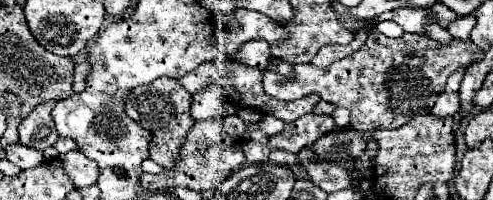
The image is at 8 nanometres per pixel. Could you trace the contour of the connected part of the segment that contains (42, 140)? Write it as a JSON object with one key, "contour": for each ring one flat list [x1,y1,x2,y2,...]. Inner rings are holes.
{"contour":[[56,101,40,103,34,107,34,111,20,123,20,143,38,151,44,151,46,147,52,147,58,141,58,131,54,127,54,119,50,115]]}

